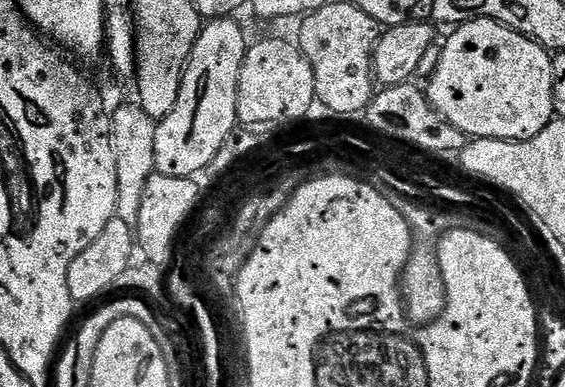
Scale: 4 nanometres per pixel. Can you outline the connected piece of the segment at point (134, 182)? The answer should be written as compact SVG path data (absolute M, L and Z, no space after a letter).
M131 104L115 109L110 123L116 152L116 216L124 224L137 227L144 188L148 188L148 180L156 173L156 120L142 106Z

